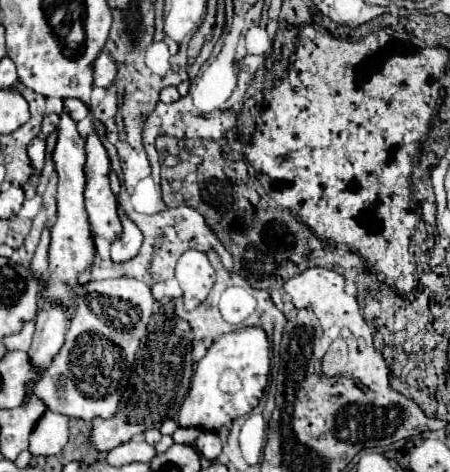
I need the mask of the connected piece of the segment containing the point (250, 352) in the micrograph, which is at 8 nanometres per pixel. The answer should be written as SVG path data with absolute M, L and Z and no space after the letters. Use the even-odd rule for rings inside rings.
M248 327L236 333L222 335L218 341L212 343L212 347L206 351L206 355L198 361L194 369L190 391L184 397L184 403L178 415L178 425L198 427L202 431L218 431L222 425L250 413L264 395L264 389L268 385L268 373L270 373L270 343L262 329ZM226 369L234 369L236 375L240 377L242 381L240 391L222 393L220 377Z

